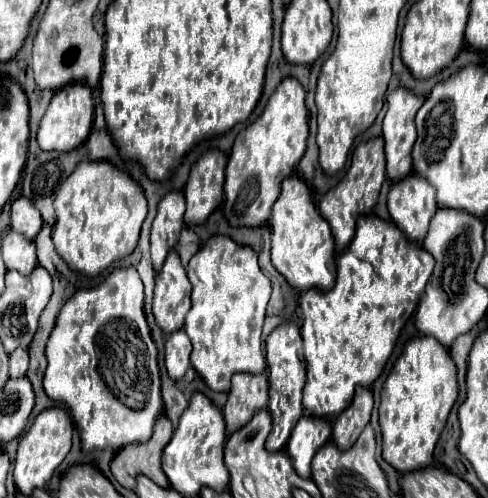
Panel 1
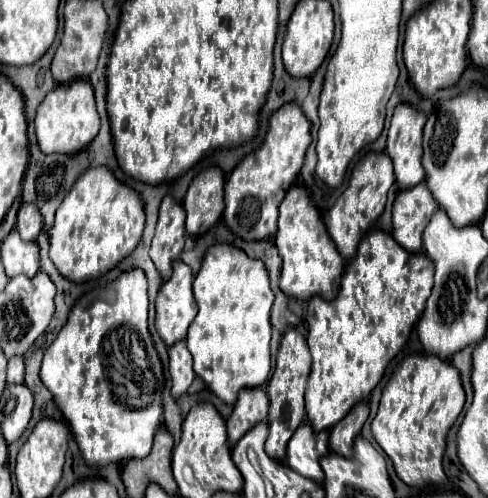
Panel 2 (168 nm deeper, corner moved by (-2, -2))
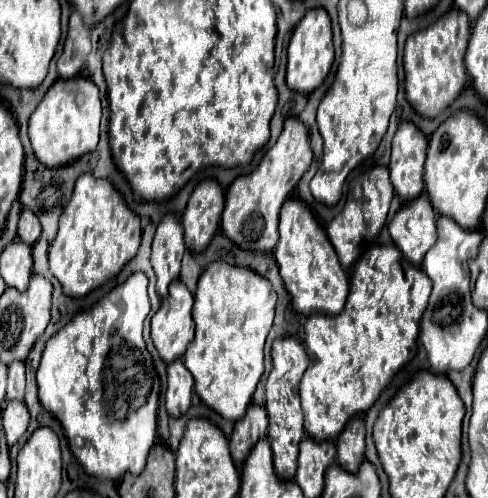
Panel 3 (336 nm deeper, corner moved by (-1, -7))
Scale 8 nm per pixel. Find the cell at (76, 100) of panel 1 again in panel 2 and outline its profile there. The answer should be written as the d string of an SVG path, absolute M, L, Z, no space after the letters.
M74 79L70 83L56 85L50 95L38 105L36 111L36 137L42 153L78 153L90 145L100 131L100 115L96 111L94 89L86 79Z

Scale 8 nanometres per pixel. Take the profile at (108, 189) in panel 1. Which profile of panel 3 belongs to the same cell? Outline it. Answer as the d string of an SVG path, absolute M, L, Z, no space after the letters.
M83 174L77 178L73 196L59 218L59 232L49 246L49 266L53 276L61 282L63 292L71 298L79 298L89 294L97 286L105 284L113 276L117 276L121 268L137 254L139 244L141 244L139 216L127 206L121 192L107 178L95 178L93 174Z

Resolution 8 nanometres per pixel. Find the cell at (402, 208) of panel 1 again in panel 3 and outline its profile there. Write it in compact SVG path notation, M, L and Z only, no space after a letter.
M421 194L403 204L389 222L389 234L409 264L421 266L425 252L435 244L435 220L437 214L429 204L429 196Z

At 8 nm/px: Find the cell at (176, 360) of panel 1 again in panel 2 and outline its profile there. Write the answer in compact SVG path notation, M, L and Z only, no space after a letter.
M178 341L170 347L170 377L172 377L172 397L178 399L188 391L188 387L194 381L194 369L192 369L192 355L184 341Z

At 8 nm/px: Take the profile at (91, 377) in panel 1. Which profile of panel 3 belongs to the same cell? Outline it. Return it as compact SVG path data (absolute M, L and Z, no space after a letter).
M135 272L95 306L75 314L71 322L47 342L37 368L37 388L43 408L55 414L63 424L69 448L83 470L101 480L119 482L125 472L139 474L157 438L157 400L161 384L143 340L143 320L147 314L147 276Z

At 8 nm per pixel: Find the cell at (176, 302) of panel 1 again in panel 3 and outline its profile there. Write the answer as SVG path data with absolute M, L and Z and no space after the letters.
M175 280L169 286L169 296L161 300L161 308L151 318L151 340L165 362L173 362L175 358L183 356L187 350L187 344L193 340L195 322L191 312L193 312L193 296L181 280Z

